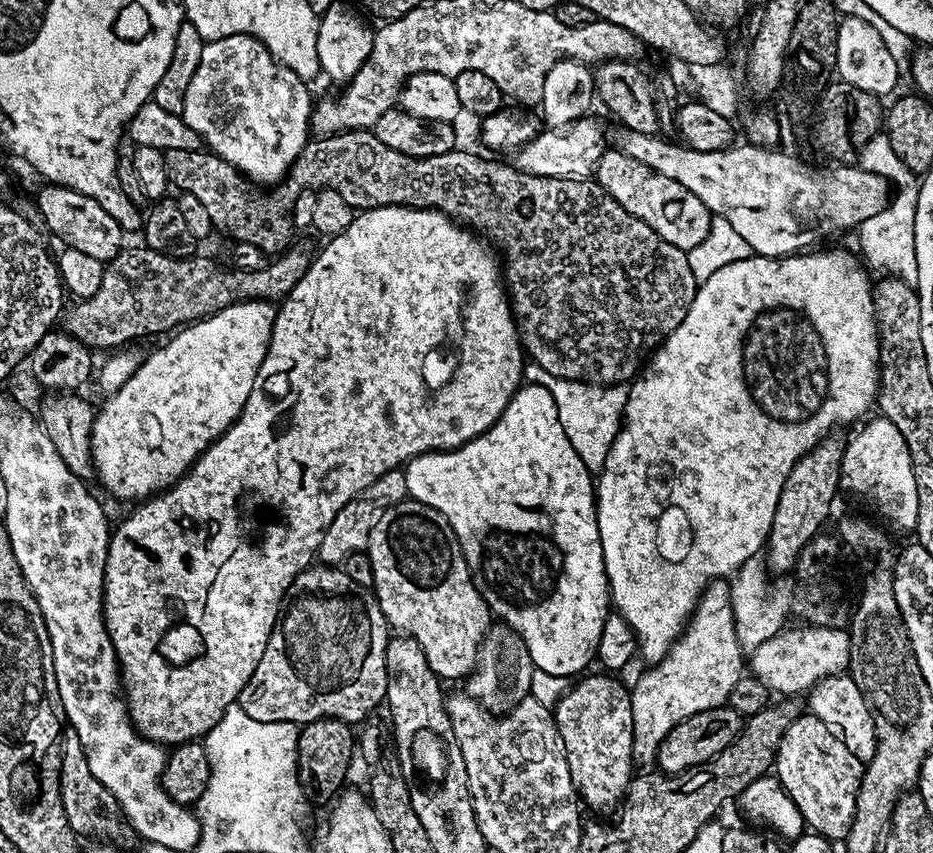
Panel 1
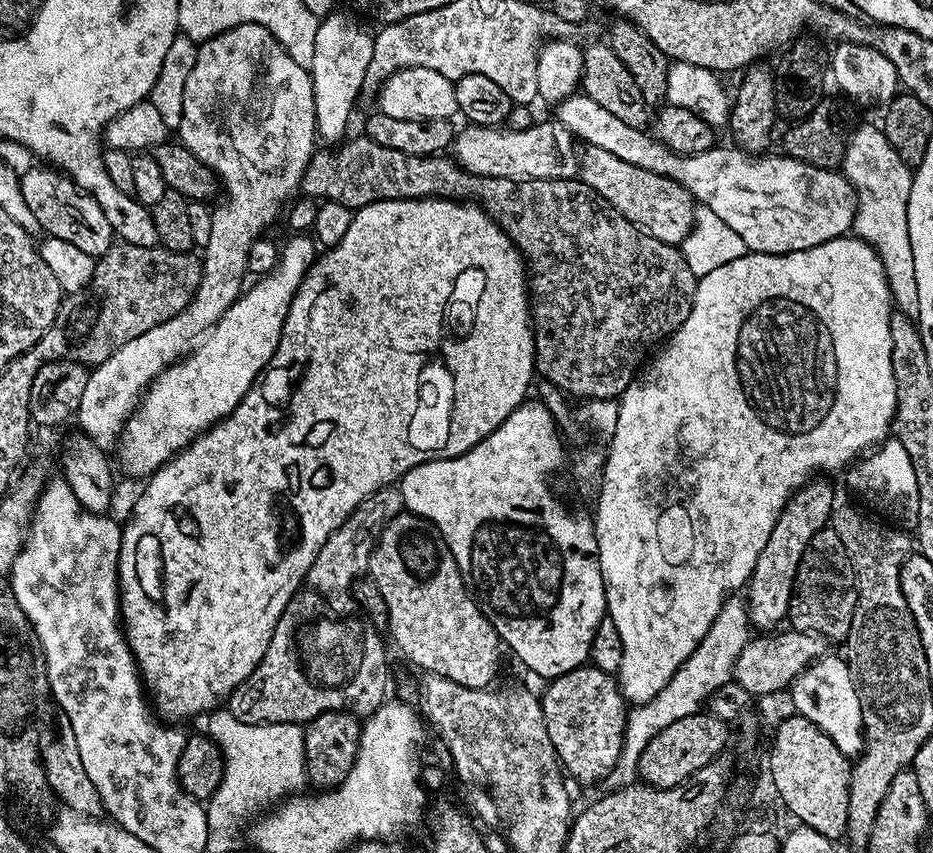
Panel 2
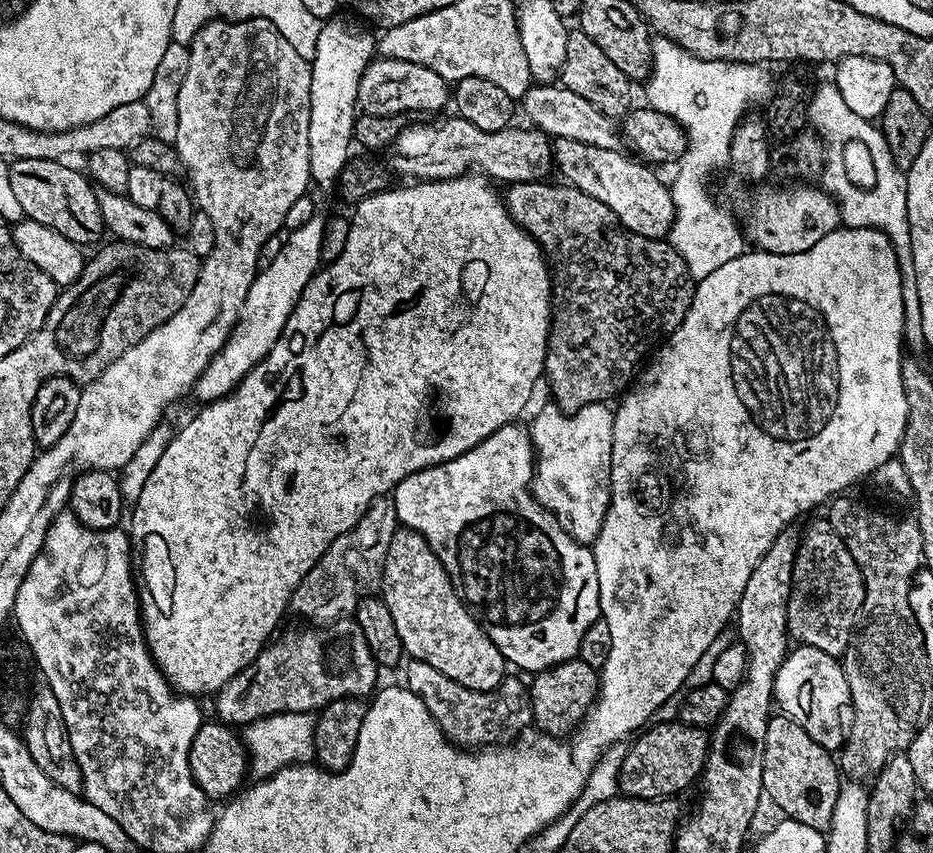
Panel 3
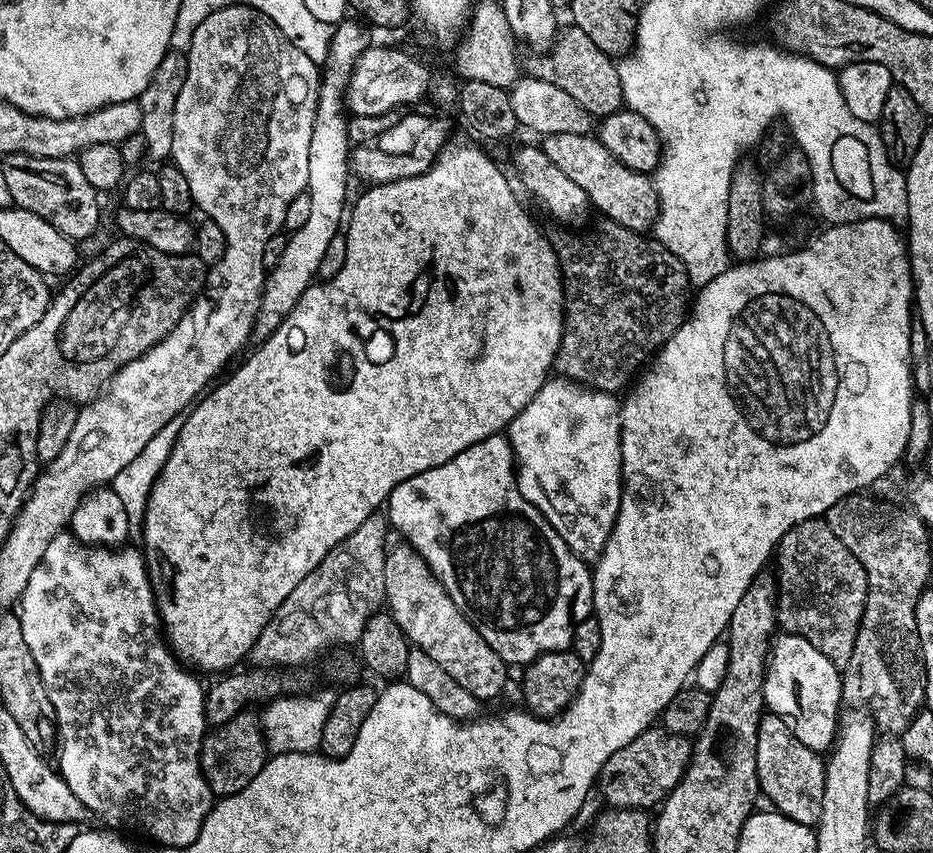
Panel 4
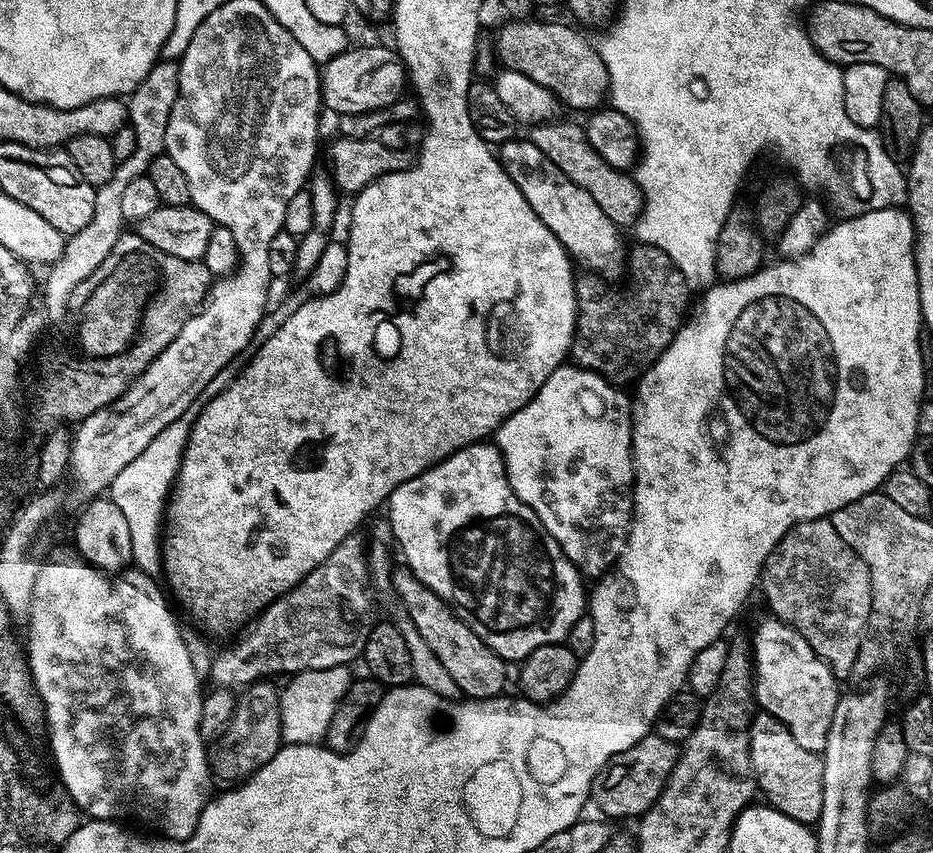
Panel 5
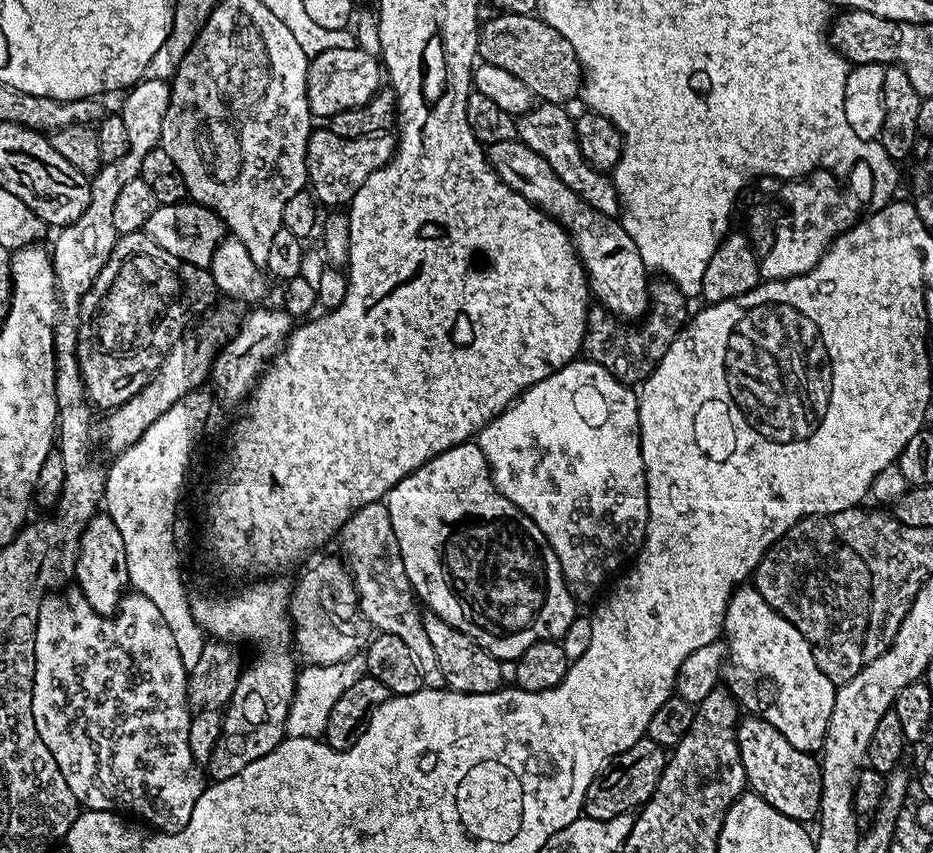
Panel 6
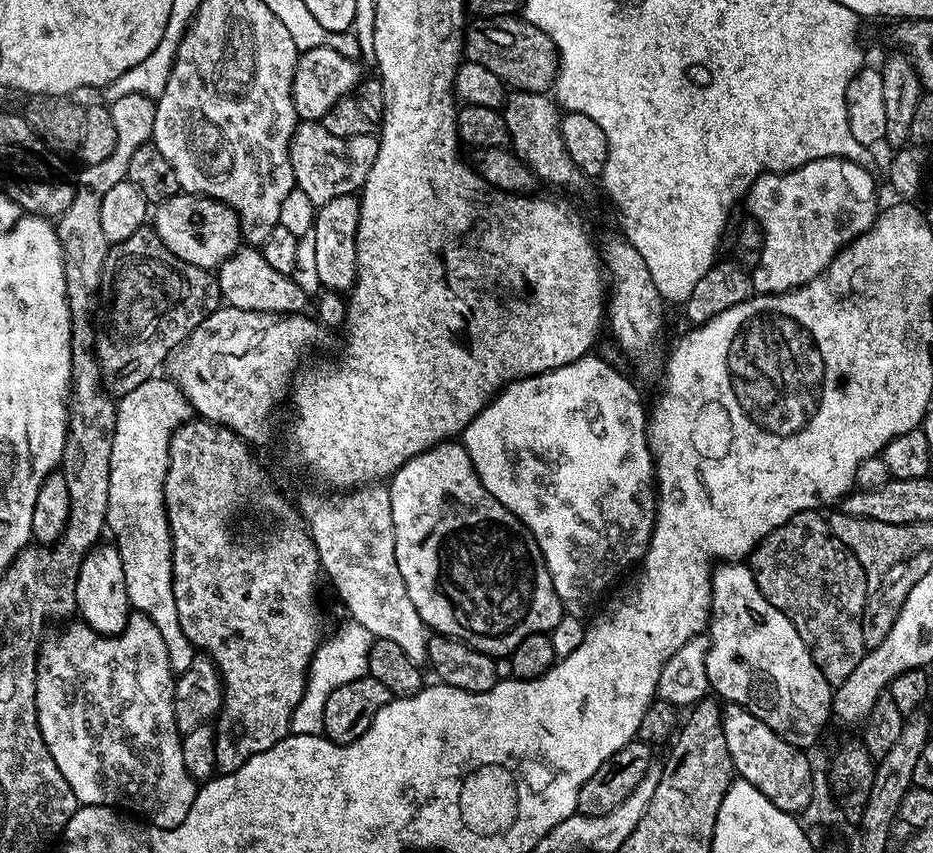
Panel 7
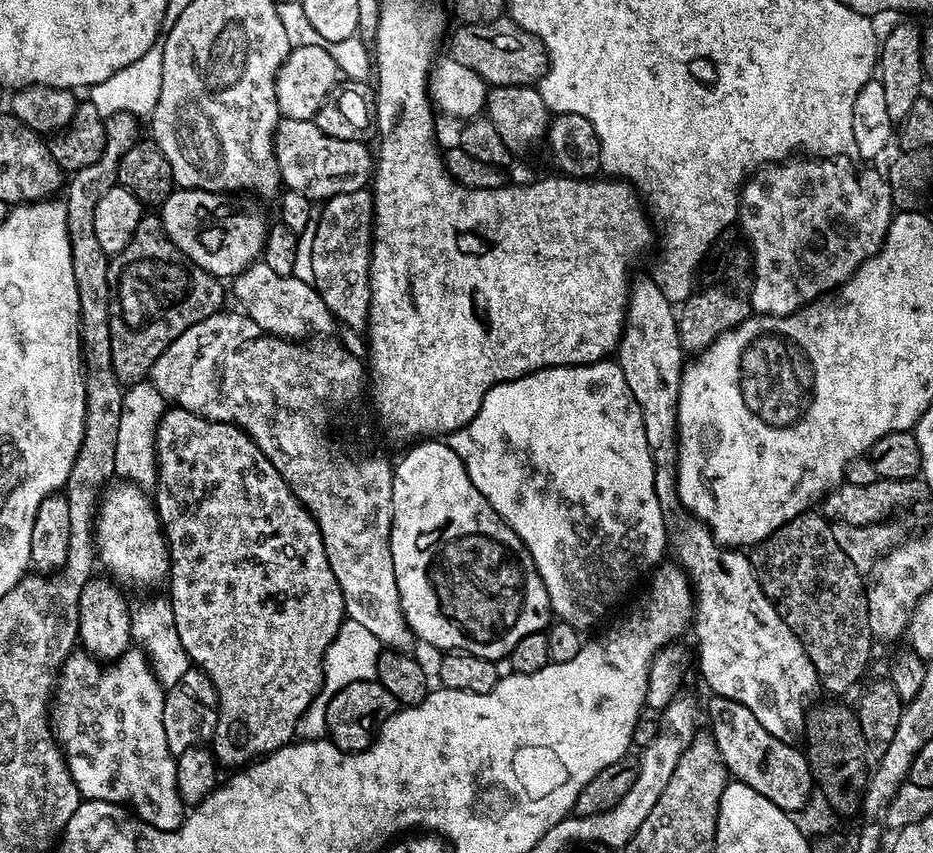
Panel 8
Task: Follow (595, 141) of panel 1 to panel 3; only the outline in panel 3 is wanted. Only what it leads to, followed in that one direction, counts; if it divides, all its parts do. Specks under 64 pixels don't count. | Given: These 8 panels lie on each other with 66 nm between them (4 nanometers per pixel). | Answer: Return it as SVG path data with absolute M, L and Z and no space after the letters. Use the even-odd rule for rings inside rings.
M451 116L451 117L452 118L446 119L438 126L434 124L412 124L412 123L405 125L404 132L401 136L401 139L403 140L402 145L404 144L404 148L402 150L402 153L396 155L393 158L392 160L393 169L391 168L391 171L393 173L395 173L394 171L396 171L404 176L412 176L408 178L414 180L426 181L426 180L448 180L450 177L463 176L466 173L469 173L471 170L475 170L487 176L489 179L492 179L493 181L499 182L500 180L502 182L506 182L505 184L513 184L513 183L524 183L525 180L533 179L534 173L532 173L532 168L536 170L542 170L548 164L549 166L551 165L554 156L554 148L551 139L545 132L541 131L540 129L534 126L528 127L529 129L516 128L517 126L509 126L507 128L500 129L500 131L486 131L486 130L480 130L478 126L474 126L474 124L471 124L471 122L468 122L468 120L462 117L459 116Z

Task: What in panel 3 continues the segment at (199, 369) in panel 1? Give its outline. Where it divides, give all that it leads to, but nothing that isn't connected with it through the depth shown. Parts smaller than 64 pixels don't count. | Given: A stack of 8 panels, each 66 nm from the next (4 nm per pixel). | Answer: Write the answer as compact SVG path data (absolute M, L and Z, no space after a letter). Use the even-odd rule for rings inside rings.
M319 215L312 216L310 222L291 229L288 236L283 237L283 244L275 255L274 262L257 271L250 286L250 294L236 319L236 325L232 327L232 333L228 335L228 341L218 350L218 354L214 354L212 361L195 382L194 396L200 402L211 402L229 396L240 385L245 374L267 358L274 342L278 342L290 314L296 308L298 298L302 298L306 286L322 267L320 255L325 221L320 219Z

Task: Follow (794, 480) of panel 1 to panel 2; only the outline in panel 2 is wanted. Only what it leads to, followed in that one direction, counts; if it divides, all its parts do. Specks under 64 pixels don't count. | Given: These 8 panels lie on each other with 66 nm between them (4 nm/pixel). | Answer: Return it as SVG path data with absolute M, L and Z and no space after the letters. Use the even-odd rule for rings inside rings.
M816 478L799 488L786 502L780 512L778 522L774 522L774 530L770 530L770 539L766 542L762 554L758 554L758 562L754 562L754 570L746 585L746 603L751 627L779 629L785 623L792 597L794 578L798 574L798 562L802 562L802 554L806 546L810 546L810 538L818 534L818 530L829 527L832 509L837 503L832 488L826 481Z

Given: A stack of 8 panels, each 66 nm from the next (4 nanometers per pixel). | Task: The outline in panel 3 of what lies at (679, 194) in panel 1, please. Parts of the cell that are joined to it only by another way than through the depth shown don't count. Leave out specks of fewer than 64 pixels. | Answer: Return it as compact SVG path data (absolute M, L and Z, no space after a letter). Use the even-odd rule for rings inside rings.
M557 139L554 144L554 164L560 167L560 172L565 181L571 187L590 194L590 198L598 198L602 206L610 206L614 214L622 222L622 226L629 228L634 234L642 234L651 240L665 239L672 230L673 219L676 216L676 206L669 185L662 183L659 176L647 163L639 159L631 160L623 156L623 151L603 149L597 146L587 145L585 142L576 142Z

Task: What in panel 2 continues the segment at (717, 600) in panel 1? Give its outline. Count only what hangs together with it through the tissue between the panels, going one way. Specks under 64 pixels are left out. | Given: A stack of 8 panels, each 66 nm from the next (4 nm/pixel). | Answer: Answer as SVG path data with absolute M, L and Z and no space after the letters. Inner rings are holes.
M738 594L728 596L706 637L695 648L694 654L682 664L663 690L648 703L633 707L628 713L624 726L623 748L619 752L618 762L608 772L602 784L607 791L633 784L639 777L640 762L647 743L661 730L666 730L680 718L692 716L699 711L712 696L713 692L731 683L734 666L745 644L752 634L751 620L745 599Z

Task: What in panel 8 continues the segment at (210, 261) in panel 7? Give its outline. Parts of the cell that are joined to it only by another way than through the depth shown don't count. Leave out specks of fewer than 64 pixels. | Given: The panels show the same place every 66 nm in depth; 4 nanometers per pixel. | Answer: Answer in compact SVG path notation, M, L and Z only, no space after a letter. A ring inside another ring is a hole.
M177 187L164 199L158 215L166 234L190 262L217 278L235 278L261 259L270 227L256 204L240 205L239 199L222 192Z

